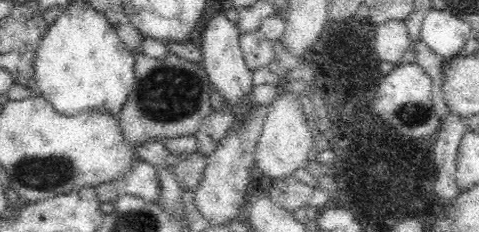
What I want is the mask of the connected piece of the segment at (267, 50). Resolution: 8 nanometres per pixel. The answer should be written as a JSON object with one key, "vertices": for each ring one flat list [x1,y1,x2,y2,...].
{"vertices":[[261,31,242,34,239,40,245,64,252,74,256,70,269,67,275,60,274,44,265,39]]}

